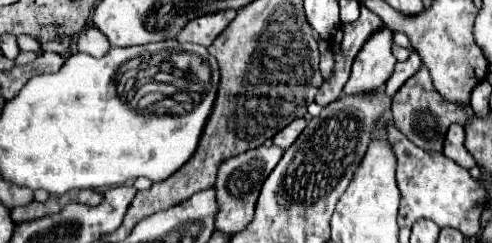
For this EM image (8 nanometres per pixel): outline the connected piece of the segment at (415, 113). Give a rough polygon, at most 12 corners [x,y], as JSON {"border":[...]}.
{"border":[[422,66],[392,98],[394,126],[442,150],[472,110],[446,102]]}

